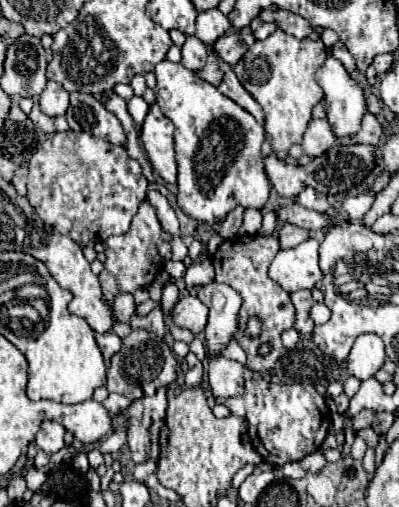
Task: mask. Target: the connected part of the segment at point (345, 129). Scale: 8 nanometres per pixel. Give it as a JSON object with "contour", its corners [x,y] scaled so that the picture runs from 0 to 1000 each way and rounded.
{"contour":[[[835,108],[820,112],[820,120],[810,124],[810,132],[794,140],[789,148],[799,172],[810,176],[810,195],[820,199],[820,219],[815,219],[815,235],[825,239],[835,262],[845,274],[875,274],[885,270],[890,262],[900,262],[905,254],[905,235],[920,219],[920,207],[915,207],[915,183],[905,176],[905,168],[865,140],[860,124],[845,120]]]}

